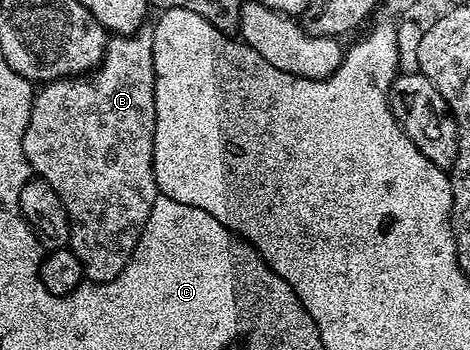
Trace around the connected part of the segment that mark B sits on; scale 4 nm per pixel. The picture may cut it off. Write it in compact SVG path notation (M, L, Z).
M141 27L134 33L127 35L112 35L107 38L104 46L104 58L100 61L100 66L90 73L79 77L64 77L61 81L50 81L39 86L38 92L32 98L32 110L30 119L26 123L26 131L22 139L22 147L26 151L31 172L35 176L46 179L50 187L62 199L66 207L66 215L70 223L70 239L68 245L72 254L78 259L78 263L84 268L85 278L89 282L109 281L114 279L122 271L122 267L128 262L128 257L134 251L134 247L140 238L140 226L150 219L150 207L154 207L154 199L158 196L156 180L154 179L154 43L152 42L151 28Z

